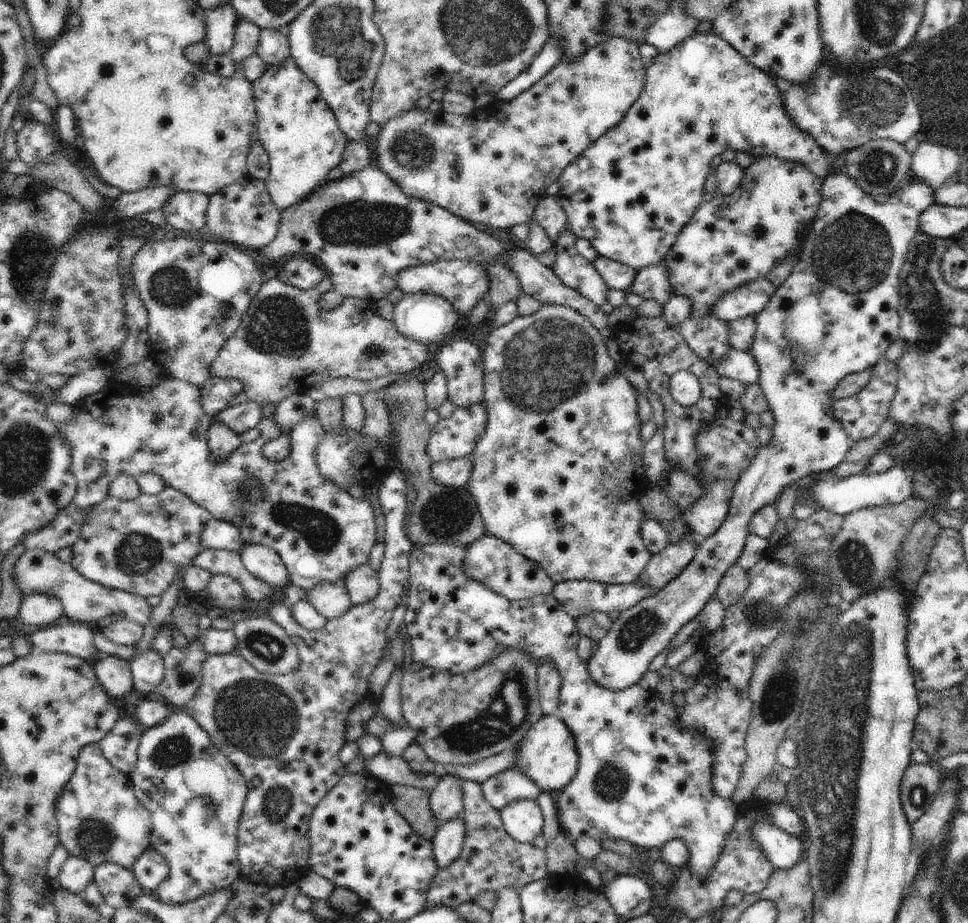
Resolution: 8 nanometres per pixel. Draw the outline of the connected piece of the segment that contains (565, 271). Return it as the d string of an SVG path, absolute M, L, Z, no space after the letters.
M569 228L559 232L558 238L554 242L557 259L552 270L566 286L580 292L583 297L594 302L596 306L600 306L606 300L606 292L610 288L592 263L576 250L577 239Z

